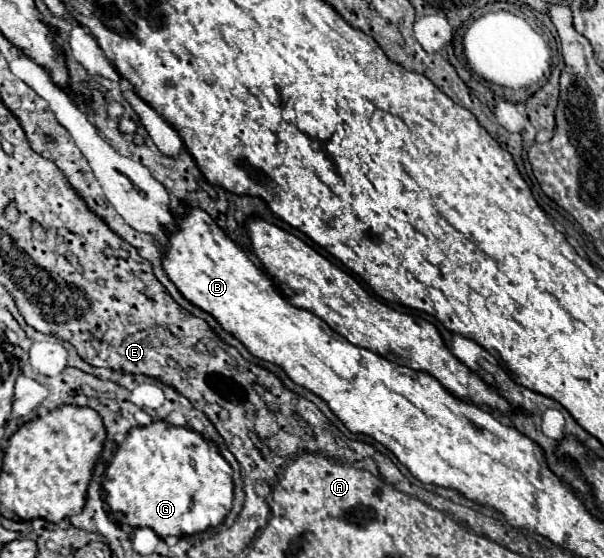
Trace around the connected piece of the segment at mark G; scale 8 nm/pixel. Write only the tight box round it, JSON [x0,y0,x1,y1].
[103,421,233,537]

